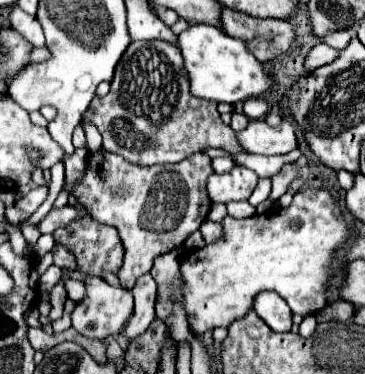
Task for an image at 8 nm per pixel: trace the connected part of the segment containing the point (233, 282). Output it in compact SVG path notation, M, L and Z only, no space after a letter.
M303 190L293 196L289 208L271 210L267 214L235 220L225 216L221 222L223 234L213 244L207 244L201 250L189 250L181 262L181 300L179 304L187 312L187 322L193 334L203 334L217 326L229 326L233 320L245 316L253 298L261 290L275 290L293 312L301 316L309 316L319 312L325 306L325 288L329 278L329 264L333 258L333 250L341 246L347 238L347 228L339 214L337 202L331 198L327 190Z

